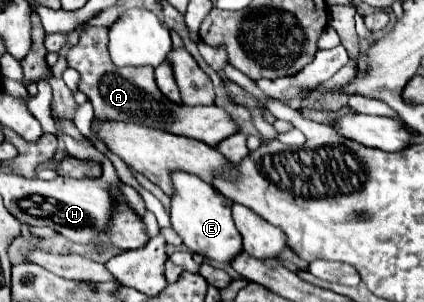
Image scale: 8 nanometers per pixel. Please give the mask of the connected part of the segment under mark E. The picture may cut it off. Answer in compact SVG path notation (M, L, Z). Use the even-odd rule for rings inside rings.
M172 171L174 195L170 203L170 219L174 231L182 237L188 251L214 261L232 261L242 251L242 237L232 221L232 201L222 197L218 189L186 171Z

